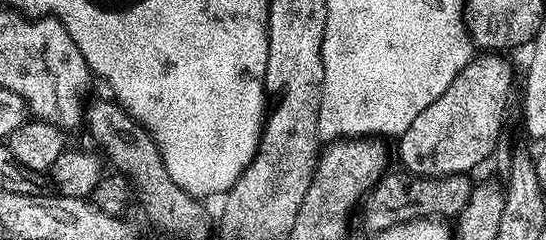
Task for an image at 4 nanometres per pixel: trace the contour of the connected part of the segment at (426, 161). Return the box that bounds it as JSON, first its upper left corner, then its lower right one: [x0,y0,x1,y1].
[398,55,512,178]

